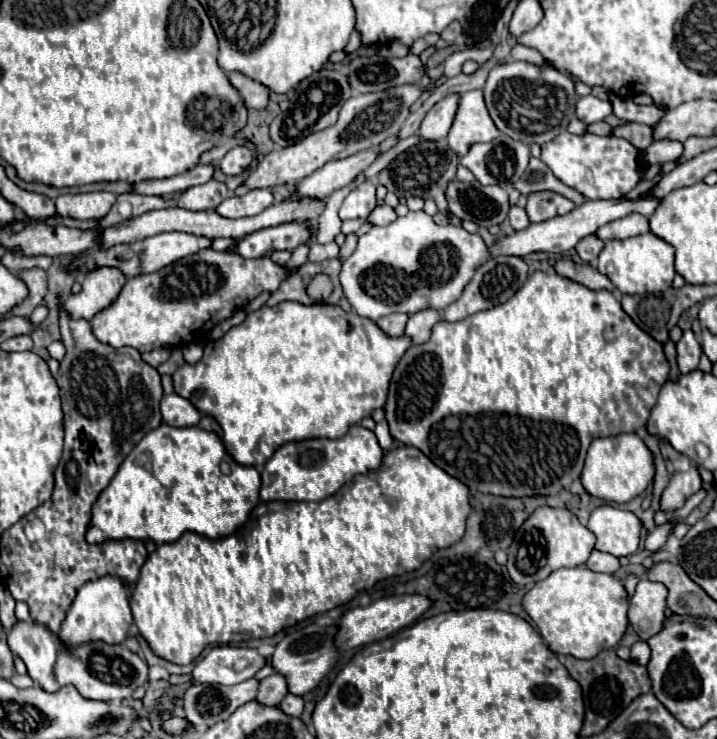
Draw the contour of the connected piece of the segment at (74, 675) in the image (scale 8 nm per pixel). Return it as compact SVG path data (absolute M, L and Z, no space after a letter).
M17 621L7 635L7 645L17 657L21 657L31 679L37 681L49 693L55 693L65 685L73 685L85 699L93 699L93 701L127 699L133 695L137 687L147 683L147 675L149 675L147 663L139 655L131 653L125 645L107 645L103 641L89 641L89 643L81 643L79 647L75 647L75 651L69 653L69 649L61 643L61 639L53 631L45 629L45 625L37 625L35 621Z

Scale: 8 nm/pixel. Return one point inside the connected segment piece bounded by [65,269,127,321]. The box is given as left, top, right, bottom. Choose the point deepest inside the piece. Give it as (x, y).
(101, 286)

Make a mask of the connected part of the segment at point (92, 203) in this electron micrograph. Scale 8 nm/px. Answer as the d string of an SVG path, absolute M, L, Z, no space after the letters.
M107 191L95 193L77 193L77 195L59 195L55 199L57 213L71 219L101 219L105 217L115 203L115 195Z

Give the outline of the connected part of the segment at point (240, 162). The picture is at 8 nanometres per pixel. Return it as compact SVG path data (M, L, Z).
M235 147L221 159L221 171L225 175L241 175L253 161L253 153L247 147Z

